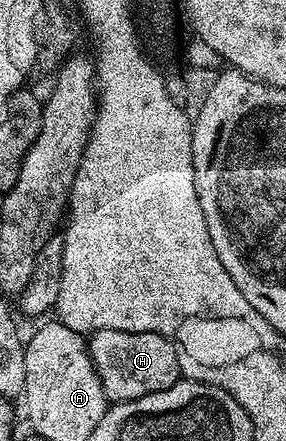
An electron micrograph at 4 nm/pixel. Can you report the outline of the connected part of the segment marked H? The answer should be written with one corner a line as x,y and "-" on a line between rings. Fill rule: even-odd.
98,330
87,337
88,353
109,401
137,400
174,386
182,378
177,345
162,334

